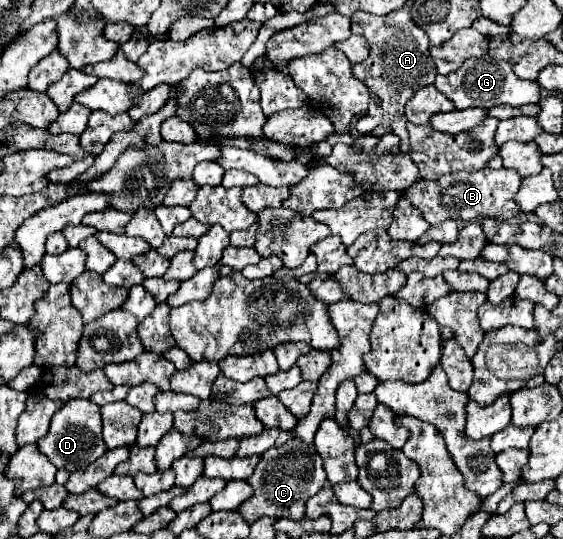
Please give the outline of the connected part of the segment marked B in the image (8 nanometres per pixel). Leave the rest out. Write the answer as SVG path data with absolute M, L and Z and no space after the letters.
M480 169L474 173L468 171L456 171L456 173L446 173L436 177L434 181L418 179L412 187L404 191L404 197L424 215L424 219L436 227L446 219L454 221L480 221L484 217L490 219L512 219L520 213L520 207L514 203L514 195L520 187L522 177L512 171L512 169Z

